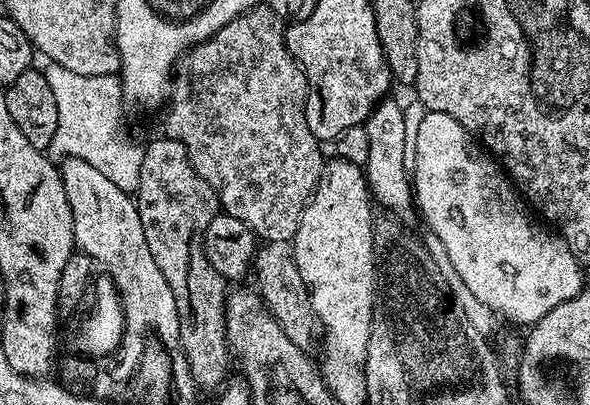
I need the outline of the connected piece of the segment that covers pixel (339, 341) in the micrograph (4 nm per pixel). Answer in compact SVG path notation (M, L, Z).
M337 156L323 161L322 171L318 176L318 183L314 186L314 193L306 203L306 210L292 239L292 257L296 268L300 272L302 281L306 283L306 290L310 294L310 303L314 309L315 319L330 328L334 346L338 350L347 350L347 355L365 351L372 307L374 307L374 283L376 281L376 263L374 260L374 220L370 214L372 193L366 183L363 167L346 162Z

